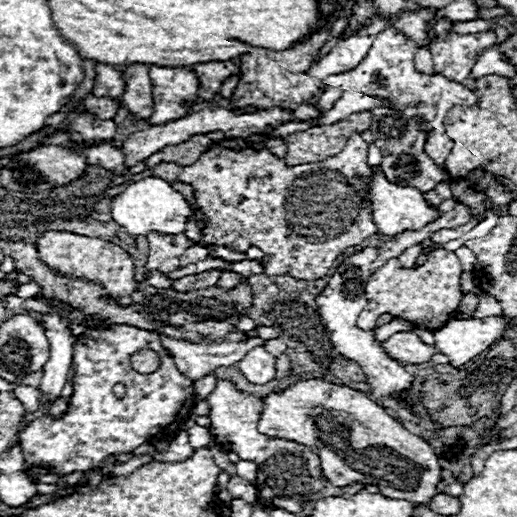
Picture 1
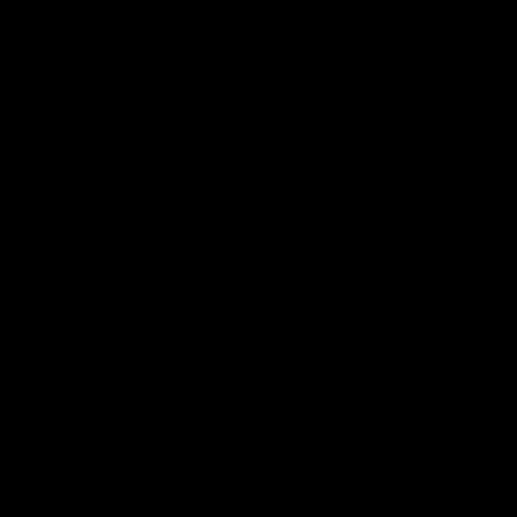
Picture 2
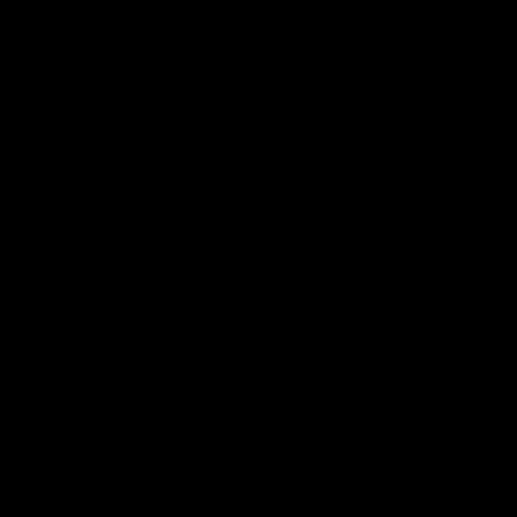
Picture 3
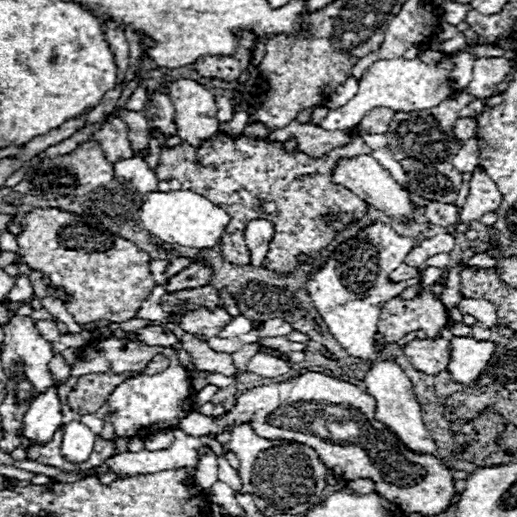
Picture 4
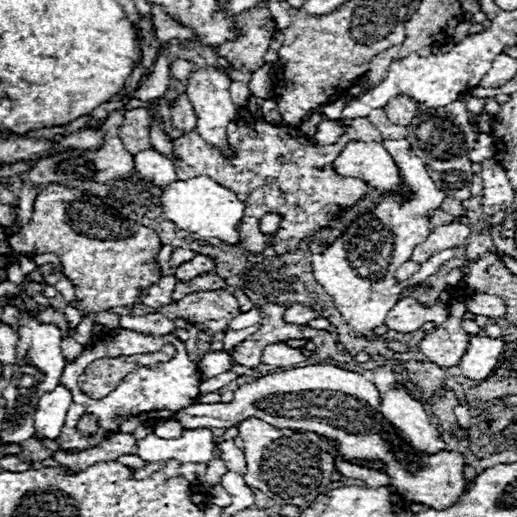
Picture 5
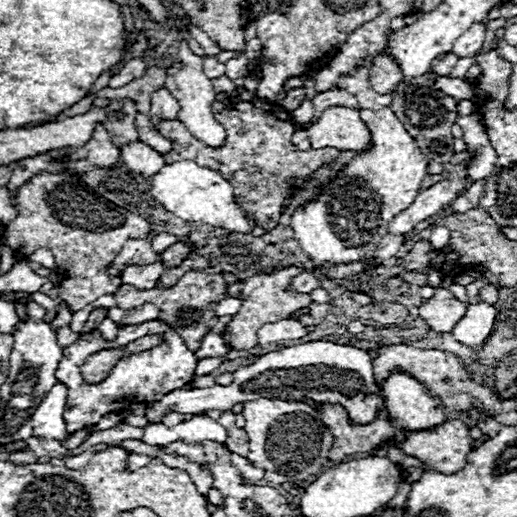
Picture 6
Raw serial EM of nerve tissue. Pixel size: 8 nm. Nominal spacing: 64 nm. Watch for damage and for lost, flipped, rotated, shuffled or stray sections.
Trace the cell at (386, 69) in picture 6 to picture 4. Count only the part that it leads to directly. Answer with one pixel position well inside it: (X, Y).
(377, 122)

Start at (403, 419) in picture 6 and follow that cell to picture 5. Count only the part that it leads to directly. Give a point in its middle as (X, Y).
(409, 415)

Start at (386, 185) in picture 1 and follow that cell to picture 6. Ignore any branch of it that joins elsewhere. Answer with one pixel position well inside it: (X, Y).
(340, 128)

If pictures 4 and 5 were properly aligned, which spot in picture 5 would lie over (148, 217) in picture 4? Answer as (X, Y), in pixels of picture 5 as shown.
(162, 204)

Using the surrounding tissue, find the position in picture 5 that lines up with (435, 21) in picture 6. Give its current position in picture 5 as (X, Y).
(462, 55)

